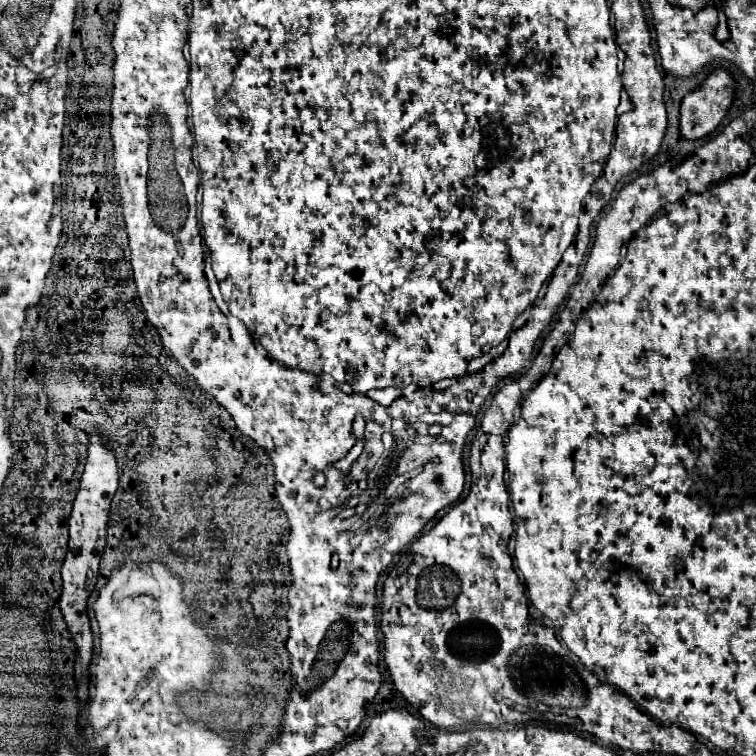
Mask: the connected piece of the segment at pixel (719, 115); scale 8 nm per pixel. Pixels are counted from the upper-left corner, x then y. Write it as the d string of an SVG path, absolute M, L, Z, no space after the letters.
M714 69L706 81L688 93L680 107L680 133L686 139L700 139L712 133L734 101L734 77L726 69Z

